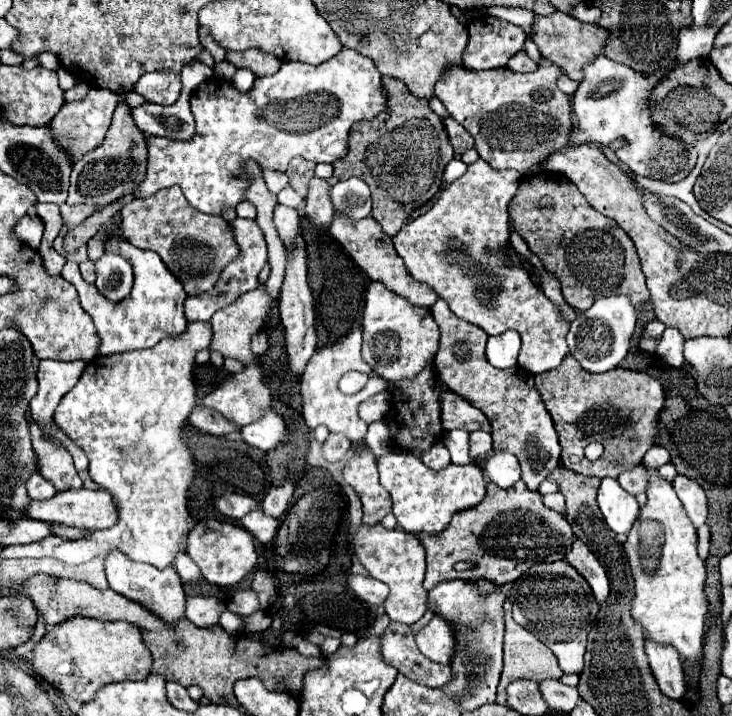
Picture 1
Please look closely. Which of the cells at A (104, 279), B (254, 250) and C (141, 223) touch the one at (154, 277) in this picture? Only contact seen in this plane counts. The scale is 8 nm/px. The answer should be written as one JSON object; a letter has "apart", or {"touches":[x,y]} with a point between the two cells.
{"A":{"touches":[132,284]},"B":{"touches":[183,310]},"C":{"touches":[161,260]}}

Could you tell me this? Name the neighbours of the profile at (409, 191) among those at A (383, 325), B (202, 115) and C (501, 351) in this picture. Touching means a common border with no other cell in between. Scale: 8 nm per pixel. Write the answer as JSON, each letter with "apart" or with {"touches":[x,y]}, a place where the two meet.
{"A":"apart","B":{"touches":[364,120]},"C":"apart"}

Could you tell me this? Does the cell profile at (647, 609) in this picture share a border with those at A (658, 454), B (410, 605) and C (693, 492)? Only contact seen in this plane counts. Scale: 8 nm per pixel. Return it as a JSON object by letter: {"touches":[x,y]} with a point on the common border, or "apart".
{"A":{"touches":[650,466]},"B":"apart","C":{"touches":[682,506]}}

